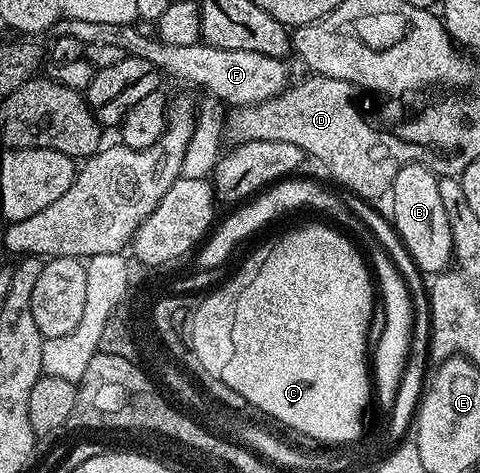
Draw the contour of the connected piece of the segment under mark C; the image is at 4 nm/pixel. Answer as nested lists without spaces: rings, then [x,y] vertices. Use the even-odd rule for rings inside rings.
[[[301,226],[298,230],[293,230],[286,236],[285,242],[277,242],[273,247],[268,247],[269,262],[259,262],[257,271],[255,272],[255,281],[253,286],[249,286],[249,290],[245,290],[245,294],[241,294],[241,306],[237,306],[237,330],[233,330],[233,346],[237,346],[237,350],[233,350],[233,362],[229,362],[229,370],[225,370],[225,383],[227,388],[231,388],[235,392],[239,392],[239,396],[243,396],[243,400],[250,407],[254,406],[255,411],[266,414],[268,418],[273,418],[276,422],[281,422],[285,426],[295,428],[299,432],[303,432],[307,436],[311,436],[316,442],[328,443],[331,438],[353,438],[353,435],[363,428],[361,417],[365,414],[365,405],[371,402],[371,366],[367,361],[367,355],[371,350],[371,334],[369,338],[369,321],[373,318],[373,306],[375,310],[375,278],[371,273],[370,263],[363,255],[357,253],[355,247],[344,238],[337,230],[332,230],[329,226]]]

